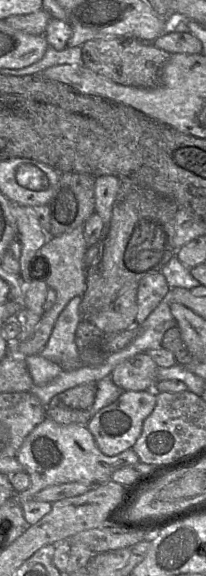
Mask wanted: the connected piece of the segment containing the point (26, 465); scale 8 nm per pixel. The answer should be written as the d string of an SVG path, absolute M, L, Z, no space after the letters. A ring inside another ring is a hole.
M48 417L26 437L16 458L31 481L30 487L25 492L17 493L21 506L24 499L34 498L35 494L47 487L71 482L88 485L105 484L111 480L116 470L140 462L132 448L115 456L104 455L99 450L87 425L62 425Z

